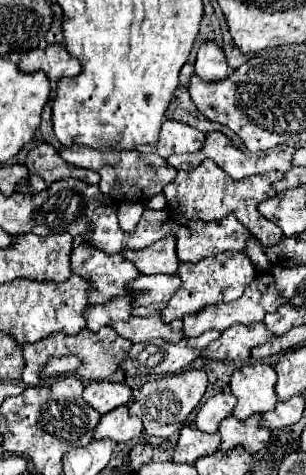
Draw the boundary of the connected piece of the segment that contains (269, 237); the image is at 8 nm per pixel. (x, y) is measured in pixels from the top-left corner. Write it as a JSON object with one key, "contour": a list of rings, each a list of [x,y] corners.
{"contour":[[[205,159],[201,165],[197,165],[193,171],[177,171],[177,177],[163,189],[169,209],[175,213],[181,213],[181,217],[185,219],[201,219],[205,223],[209,221],[219,221],[231,213],[235,213],[235,217],[265,245],[265,247],[273,247],[275,243],[281,241],[283,231],[271,223],[269,219],[265,219],[259,213],[259,203],[263,203],[265,199],[275,195],[273,189],[274,179],[283,179],[284,174],[278,171],[268,173],[268,175],[253,175],[253,177],[245,177],[245,179],[231,179],[227,173],[223,173],[211,159]]]}

